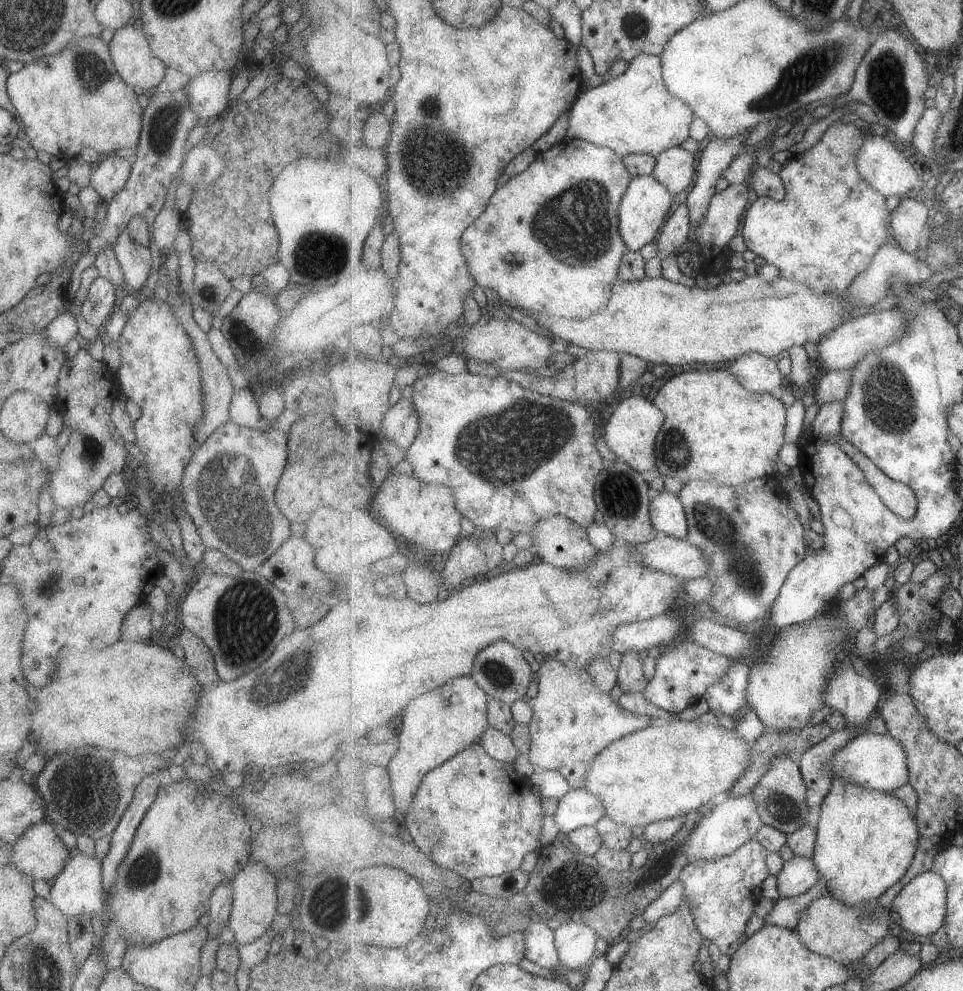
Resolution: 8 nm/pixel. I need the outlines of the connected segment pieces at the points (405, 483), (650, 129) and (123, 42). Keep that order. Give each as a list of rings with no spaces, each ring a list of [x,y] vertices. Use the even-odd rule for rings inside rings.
[[[381,472],[379,477],[379,490],[371,504],[373,514],[387,526],[395,537],[405,538],[406,542],[418,549],[425,556],[431,553],[450,553],[454,546],[461,540],[461,512],[455,506],[455,494],[449,486],[443,484],[429,484],[419,480],[417,476],[405,476],[399,472]]]
[[[643,52],[631,62],[625,74],[604,81],[578,96],[570,110],[566,137],[607,146],[623,158],[629,154],[658,157],[689,138],[695,117],[691,106],[667,88],[661,56]]]
[[[138,23],[118,28],[108,43],[108,50],[121,80],[127,86],[141,88],[146,94],[152,93],[167,69],[153,56]]]

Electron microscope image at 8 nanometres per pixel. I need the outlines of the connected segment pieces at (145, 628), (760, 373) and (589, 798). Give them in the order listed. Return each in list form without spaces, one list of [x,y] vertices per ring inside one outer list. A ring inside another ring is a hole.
[[[144,601],[133,606],[123,617],[120,628],[121,641],[146,641],[151,634],[150,615],[154,610]]]
[[[747,352],[735,358],[729,362],[728,369],[735,374],[741,386],[753,392],[773,392],[783,384],[783,374],[775,358],[767,358],[758,352]]]
[[[572,788],[558,803],[554,822],[563,835],[583,826],[596,825],[605,816],[605,806],[599,796],[587,788]]]

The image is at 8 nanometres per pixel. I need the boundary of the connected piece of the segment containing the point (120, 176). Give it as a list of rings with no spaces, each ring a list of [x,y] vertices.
[[[114,154],[105,155],[105,159],[101,160],[95,171],[90,174],[91,188],[101,200],[111,200],[125,186],[131,167],[131,159],[120,158]]]

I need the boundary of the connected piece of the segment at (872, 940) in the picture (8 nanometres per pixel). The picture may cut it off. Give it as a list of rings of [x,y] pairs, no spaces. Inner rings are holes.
[[[827,894],[811,902],[811,906],[803,912],[801,922],[798,922],[796,930],[809,950],[820,955],[827,956],[831,960],[848,967],[858,960],[864,960],[864,956],[873,950],[879,942],[883,942],[888,934],[891,934],[888,926],[896,920],[894,908],[885,908],[880,898],[872,902],[861,902],[859,906],[847,906],[841,900]]]

